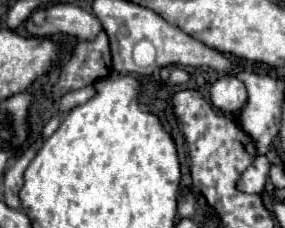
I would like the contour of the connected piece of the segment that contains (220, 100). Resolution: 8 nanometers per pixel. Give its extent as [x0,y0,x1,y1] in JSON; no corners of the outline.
[209,76,247,114]

